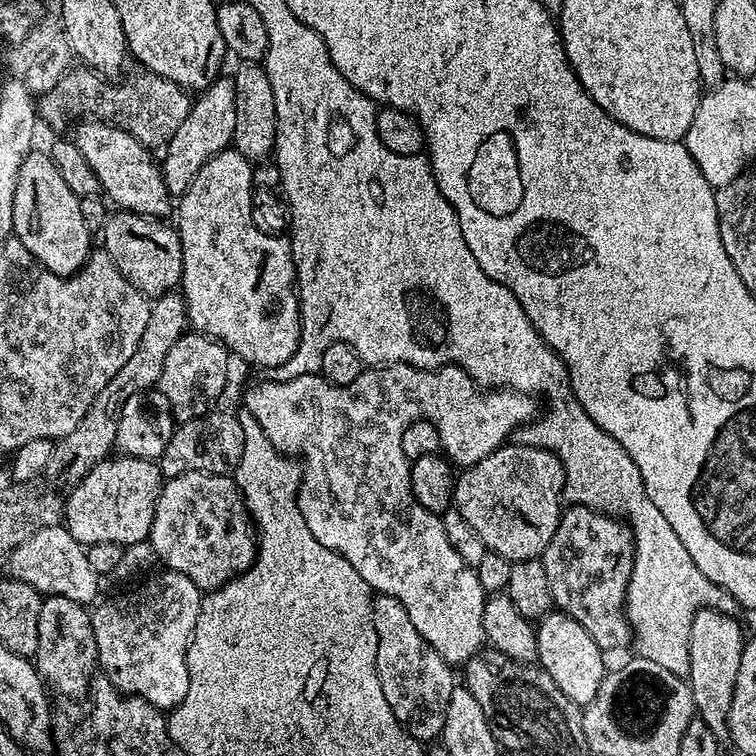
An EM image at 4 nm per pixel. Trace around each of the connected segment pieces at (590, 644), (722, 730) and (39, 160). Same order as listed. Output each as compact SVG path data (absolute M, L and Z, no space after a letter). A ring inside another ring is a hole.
M553 610L543 616L535 625L535 630L539 667L548 672L550 678L554 678L558 690L562 690L566 698L581 706L591 702L598 694L598 686L602 686L606 671L605 653L600 651L594 638L590 638L590 634L586 634L586 630L578 626L574 618L559 610Z
M704 608L690 626L690 662L686 679L696 703L696 716L721 738L728 736L730 706L734 702L738 666L746 643L746 632L740 629L736 618L716 608Z
M47 151L29 152L18 170L12 202L12 231L32 257L56 276L72 276L78 272L93 251L94 236L82 218L80 197L66 186Z

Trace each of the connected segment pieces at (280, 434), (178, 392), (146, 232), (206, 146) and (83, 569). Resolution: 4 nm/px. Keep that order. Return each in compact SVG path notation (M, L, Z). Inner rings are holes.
M390 364L387 366L369 367L361 372L358 378L354 378L354 382L350 382L346 386L330 384L319 374L299 376L289 380L269 378L269 380L262 381L261 384L254 385L245 394L243 407L254 418L254 422L258 422L258 426L262 426L266 438L270 438L270 442L276 447L276 451L285 453L293 458L298 457L299 463L302 465L298 510L302 514L302 518L306 518L306 526L310 526L310 534L314 534L314 538L318 538L318 542L322 542L322 546L326 546L330 550L337 552L342 558L346 558L346 562L350 562L350 566L354 566L354 570L358 570L358 574L362 574L362 578L369 588L372 589L373 593L381 596L393 596L398 602L402 602L406 614L410 614L412 628L418 630L418 634L422 634L422 638L426 638L426 642L430 642L430 646L434 646L434 650L438 650L438 654L442 654L442 658L447 664L464 666L467 665L469 660L479 656L486 644L484 626L482 624L482 610L484 609L486 593L482 582L478 582L478 574L475 567L467 563L464 552L456 548L453 544L453 537L446 534L443 519L435 512L427 512L414 498L412 487L410 486L410 478L408 477L410 462L406 458L406 454L402 454L402 434L404 433L404 428L410 426L415 420L430 421L440 435L443 455L453 465L465 469L472 464L482 462L482 458L486 458L491 452L503 446L509 437L515 433L516 429L537 419L538 400L537 408L536 400L537 397L535 395L515 390L492 390L487 392L479 384L474 383L461 368L456 367L454 364L448 364L445 368L433 368L431 370L415 368L409 364Z
M195 330L185 331L178 342L170 346L170 354L166 354L166 363L162 366L158 391L164 395L163 403L171 412L173 421L193 420L213 411L215 404L212 403L223 394L228 384L228 360L230 353L224 345Z
M116 210L103 226L103 251L110 254L114 266L134 287L149 298L173 291L182 278L182 242L171 223L151 216Z
M221 74L209 88L203 89L193 99L190 114L182 121L182 126L174 130L174 138L163 149L162 171L166 190L174 198L184 195L185 190L194 182L194 174L214 158L214 154L225 152L234 141L234 126L238 110L234 106L234 82L232 76ZM200 96L200 97L199 97Z
M63 523L46 526L30 534L26 542L14 546L14 550L8 553L3 564L8 571L5 573L11 579L26 582L26 586L34 586L34 590L38 590L44 596L74 598L74 602L85 606L91 605L97 599L96 591L102 584L101 577L97 576L96 571L90 566L87 547L79 544Z

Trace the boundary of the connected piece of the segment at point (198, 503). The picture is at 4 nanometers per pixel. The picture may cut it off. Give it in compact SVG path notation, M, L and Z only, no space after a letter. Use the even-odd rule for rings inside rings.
M191 472L163 481L147 543L152 545L157 561L165 569L186 574L186 578L190 578L190 582L194 582L201 590L211 590L221 588L228 580L236 579L256 561L258 529L244 504L244 495L231 475Z

